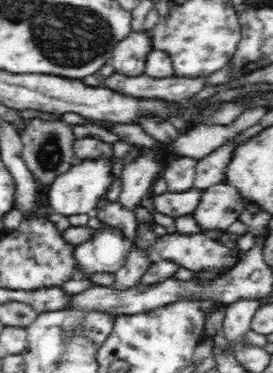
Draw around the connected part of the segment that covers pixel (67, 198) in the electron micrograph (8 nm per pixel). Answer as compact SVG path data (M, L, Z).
M103 161L73 165L47 188L48 209L65 217L93 211L100 194L109 190L111 169L112 163Z

